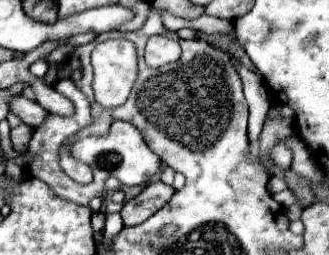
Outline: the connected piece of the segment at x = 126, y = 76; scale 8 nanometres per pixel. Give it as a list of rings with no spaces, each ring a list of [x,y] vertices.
[[[108,39],[92,51],[92,91],[100,107],[122,105],[136,81],[136,49],[126,39]]]

